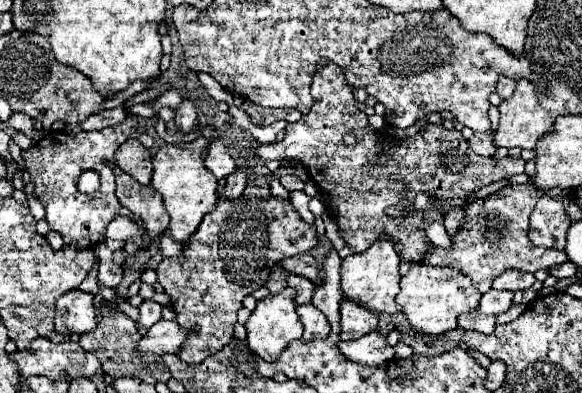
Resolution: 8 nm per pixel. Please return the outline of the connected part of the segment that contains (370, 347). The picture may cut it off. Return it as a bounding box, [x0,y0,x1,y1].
[339,329,395,365]

